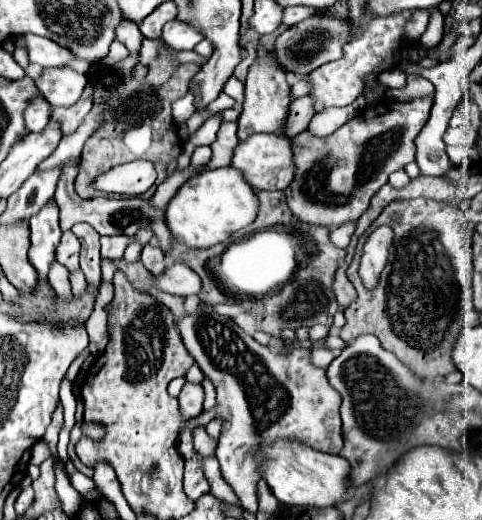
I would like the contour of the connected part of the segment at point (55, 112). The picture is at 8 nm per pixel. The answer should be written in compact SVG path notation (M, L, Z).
M88 81L80 101L72 109L52 109L52 117L56 117L56 121L60 121L64 135L72 133L84 121L86 113L92 109L92 101L94 101L94 83Z

